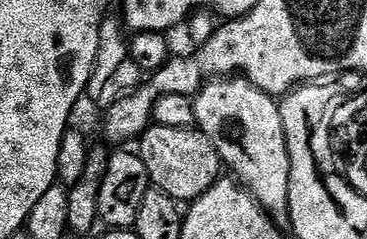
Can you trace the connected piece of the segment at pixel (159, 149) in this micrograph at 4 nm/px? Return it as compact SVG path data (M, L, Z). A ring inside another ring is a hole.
M150 125L139 139L139 153L143 164L147 164L150 183L156 189L167 192L179 204L192 204L196 198L203 196L216 184L223 174L221 153L212 146L211 140L202 130L187 128L169 128Z

